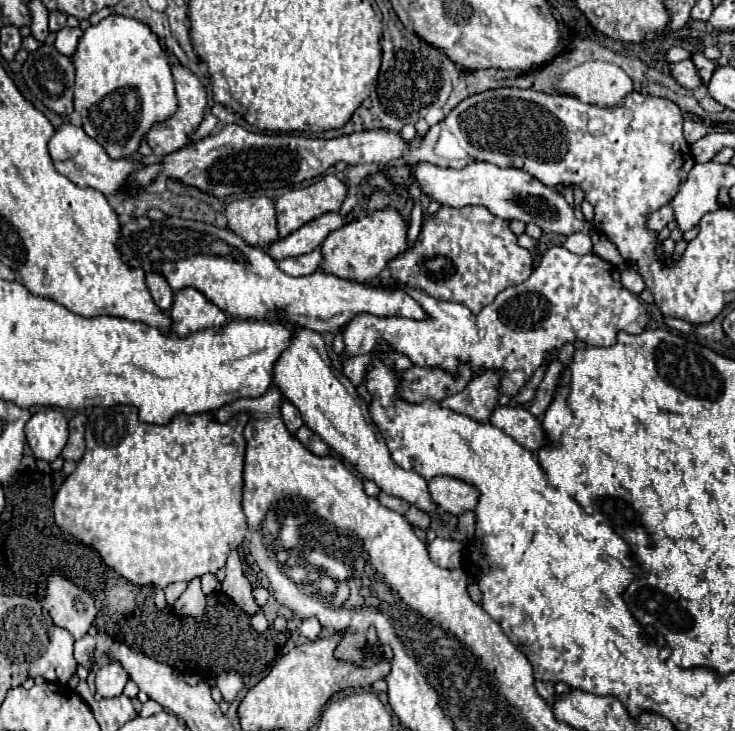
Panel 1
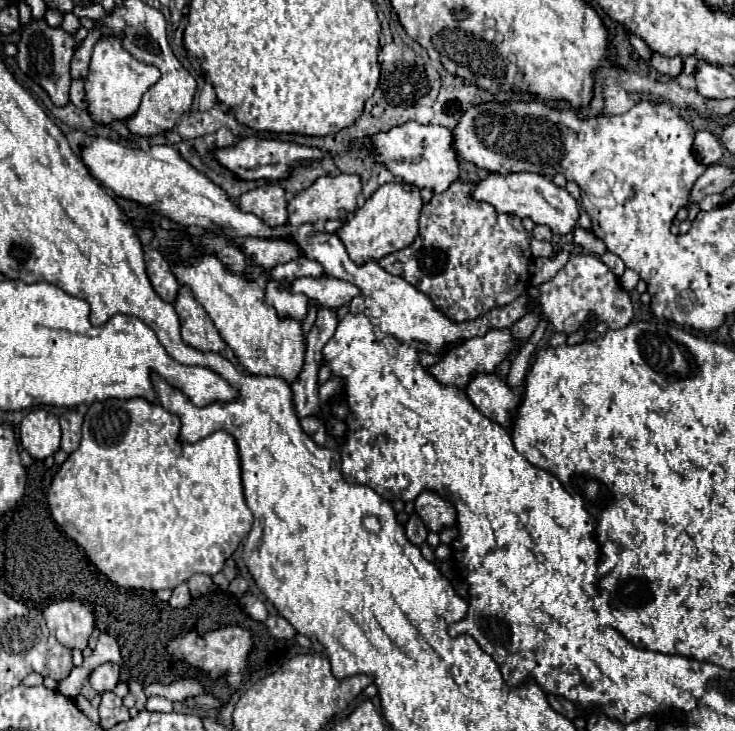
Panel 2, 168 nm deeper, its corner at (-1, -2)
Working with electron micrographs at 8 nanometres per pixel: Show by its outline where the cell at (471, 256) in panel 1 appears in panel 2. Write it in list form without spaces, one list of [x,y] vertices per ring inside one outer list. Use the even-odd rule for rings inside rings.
[[[456,180],[446,192],[434,194],[432,200],[422,206],[420,234],[412,242],[412,246],[392,252],[382,260],[378,260],[386,272],[404,278],[422,294],[426,294],[432,300],[432,304],[452,322],[476,320],[496,306],[512,304],[530,286],[530,272],[528,272],[528,266],[532,262],[530,232],[524,230],[518,216],[500,214],[492,204],[474,200],[472,198],[474,188],[476,182]]]

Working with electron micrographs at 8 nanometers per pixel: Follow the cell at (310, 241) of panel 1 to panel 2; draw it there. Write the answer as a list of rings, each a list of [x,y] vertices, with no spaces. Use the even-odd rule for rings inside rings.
[[[246,238],[244,244],[240,244],[244,256],[264,270],[272,270],[278,264],[286,264],[294,258],[298,258],[298,252],[290,248],[290,244],[282,244],[282,240],[250,240]]]

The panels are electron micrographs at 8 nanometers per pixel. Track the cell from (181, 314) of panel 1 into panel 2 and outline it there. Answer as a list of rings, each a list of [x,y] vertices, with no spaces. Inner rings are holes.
[[[180,286],[174,308],[182,324],[182,340],[202,352],[222,352],[226,342],[220,338],[220,332],[214,328],[214,322],[206,310],[194,300],[190,288]]]

